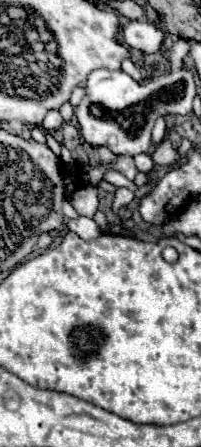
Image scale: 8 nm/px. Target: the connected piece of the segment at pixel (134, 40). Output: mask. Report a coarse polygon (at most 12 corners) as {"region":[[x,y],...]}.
{"region":[[128,21],[128,47],[158,53],[166,31],[150,21]]}

